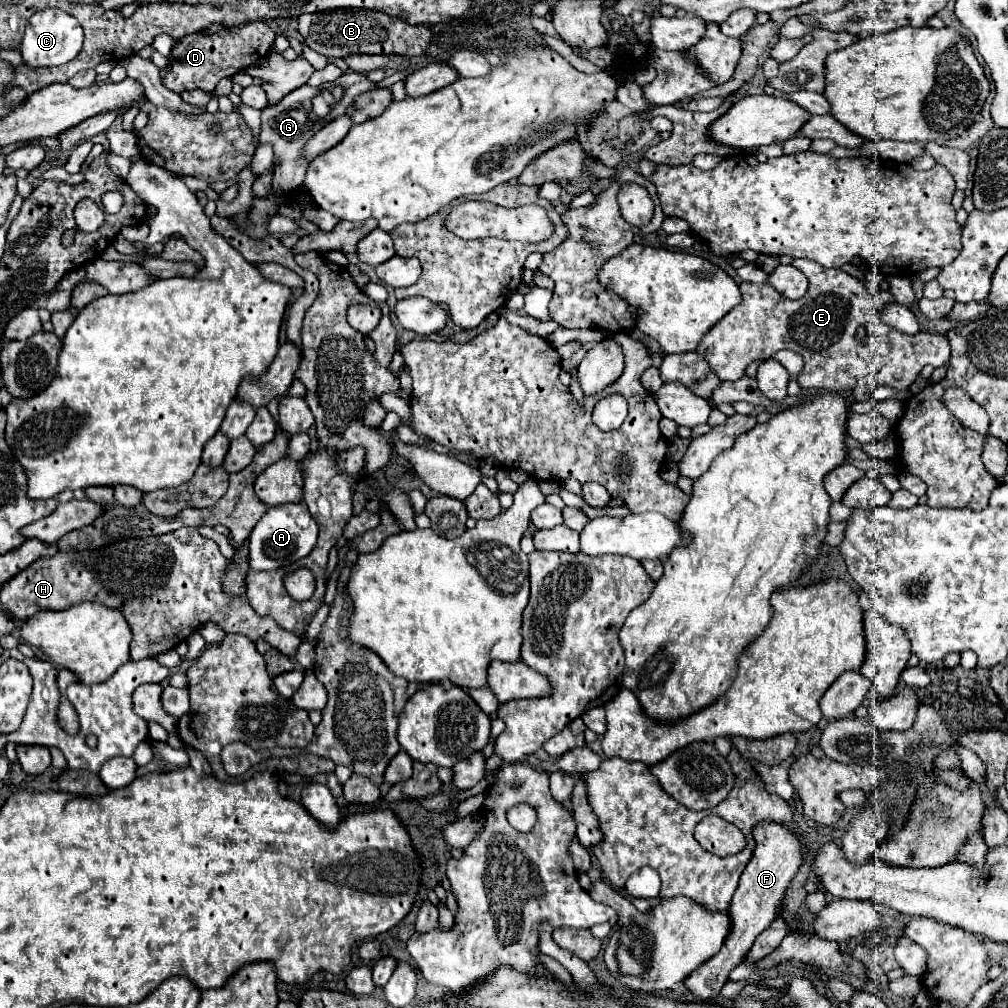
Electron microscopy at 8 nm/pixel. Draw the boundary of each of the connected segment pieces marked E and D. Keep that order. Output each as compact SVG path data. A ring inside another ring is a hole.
M794 259L792 265L810 281L806 297L792 301L782 297L768 283L742 283L742 303L702 339L698 353L706 357L722 381L738 381L752 361L766 361L776 351L790 349L800 353L806 363L798 377L800 387L852 391L858 401L868 401L868 397L862 397L862 391L872 391L876 385L908 391L924 365L942 367L948 364L951 349L944 335L927 331L904 335L878 319L882 307L894 301L890 293L878 291L872 295L862 279L850 277L840 269L826 269L808 259ZM860 325L868 331L866 343L856 337Z
M260 21L246 23L242 27L212 25L206 31L186 35L180 43L174 45L168 57L168 61L172 61L170 67L162 69L162 83L176 93L184 93L192 89L206 89L208 93L212 93L222 77L232 77L242 67L254 65L262 57L266 57L272 49L274 37L276 33Z

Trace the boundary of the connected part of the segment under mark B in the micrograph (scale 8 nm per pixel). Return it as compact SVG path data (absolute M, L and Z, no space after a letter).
M336 9L326 13L312 13L298 17L298 33L304 43L316 53L332 57L348 57L354 53L382 53L414 57L424 53L430 43L430 29L424 25L408 25L398 17L390 17L378 11L366 9Z

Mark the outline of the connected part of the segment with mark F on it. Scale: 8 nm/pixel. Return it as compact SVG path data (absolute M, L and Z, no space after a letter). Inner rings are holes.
M760 821L752 833L754 833L756 849L754 849L754 855L740 877L738 889L736 889L736 893L732 897L732 905L728 909L730 919L732 919L732 933L728 935L726 943L722 945L720 953L714 955L712 959L708 959L706 963L702 963L684 981L686 987L702 999L716 999L718 997L722 985L728 981L728 973L736 965L742 963L742 959L750 951L754 939L778 917L782 899L786 897L786 891L802 865L804 843L790 829L786 829L786 825L780 825L774 821Z

